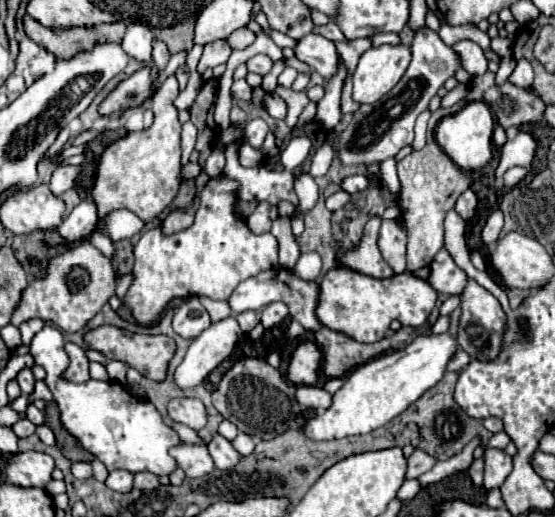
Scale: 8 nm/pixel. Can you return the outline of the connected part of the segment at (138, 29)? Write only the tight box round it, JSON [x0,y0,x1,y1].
[122,24,154,64]

